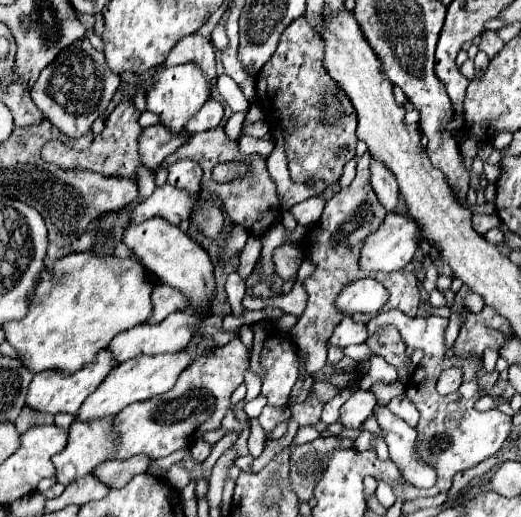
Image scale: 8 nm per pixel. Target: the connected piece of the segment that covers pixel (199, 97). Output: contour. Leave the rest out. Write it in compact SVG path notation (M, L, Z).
M184 63L176 67L162 67L154 73L152 85L146 95L146 107L148 111L160 115L162 125L170 127L172 131L182 131L186 121L206 103L210 97L210 85L204 71L194 63Z

